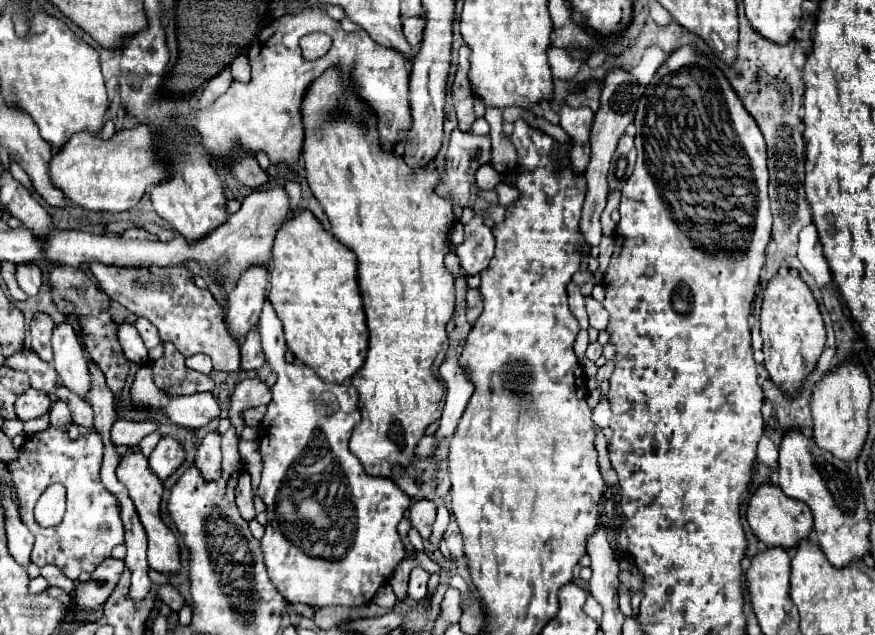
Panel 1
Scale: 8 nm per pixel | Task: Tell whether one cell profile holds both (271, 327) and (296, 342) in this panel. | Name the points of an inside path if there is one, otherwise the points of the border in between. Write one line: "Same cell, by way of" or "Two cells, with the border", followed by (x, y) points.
Two cells, with the border (267, 298), (271, 300), (273, 306), (275, 307), (275, 312), (277, 313), (277, 316), (281, 319), (284, 330), (285, 342), (288, 350)

